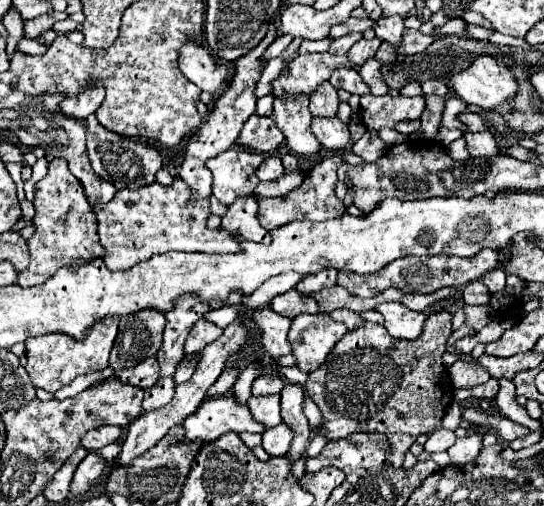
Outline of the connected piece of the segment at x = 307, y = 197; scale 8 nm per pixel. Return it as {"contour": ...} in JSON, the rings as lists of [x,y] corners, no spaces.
{"contour":[[[328,153],[314,169],[310,169],[304,177],[304,181],[292,189],[290,193],[282,197],[272,197],[272,199],[260,199],[260,209],[258,209],[258,221],[260,225],[270,231],[274,227],[280,227],[282,223],[294,221],[294,219],[314,219],[314,221],[324,221],[326,217],[340,217],[344,215],[346,207],[344,203],[336,197],[336,183],[338,183],[338,169],[344,165],[344,159],[340,153]]]}

